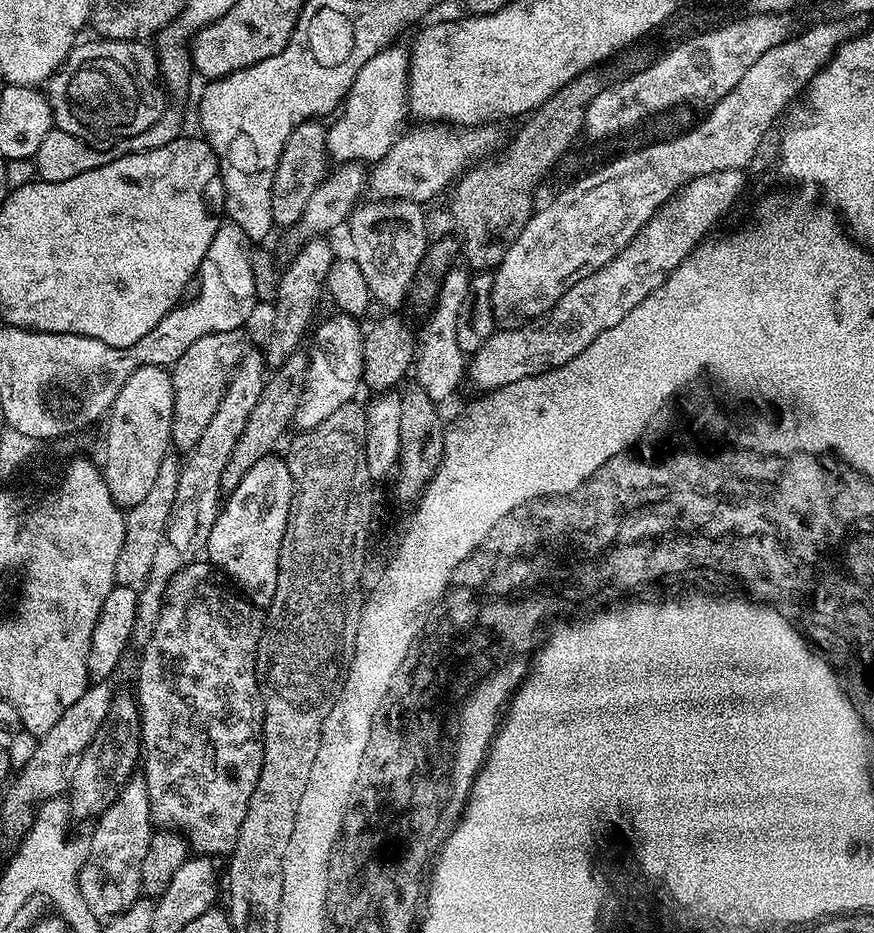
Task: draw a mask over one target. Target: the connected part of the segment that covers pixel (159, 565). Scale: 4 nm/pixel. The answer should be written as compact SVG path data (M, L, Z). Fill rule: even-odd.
M252 350L245 351L242 362L232 373L222 402L218 402L218 410L214 410L214 418L206 430L202 430L202 438L198 438L195 448L187 453L188 462L180 468L178 490L174 494L174 506L170 510L170 518L166 522L164 541L154 553L154 566L150 566L148 579L144 581L138 592L138 614L134 622L132 638L137 649L142 650L150 642L154 634L154 626L158 626L160 611L164 605L164 595L168 593L168 583L174 574L182 571L186 565L193 563L196 556L208 547L210 530L218 518L222 507L222 470L226 470L226 462L230 462L230 454L240 438L242 430L246 430L246 422L254 411L258 398L262 398L266 379L266 360Z

